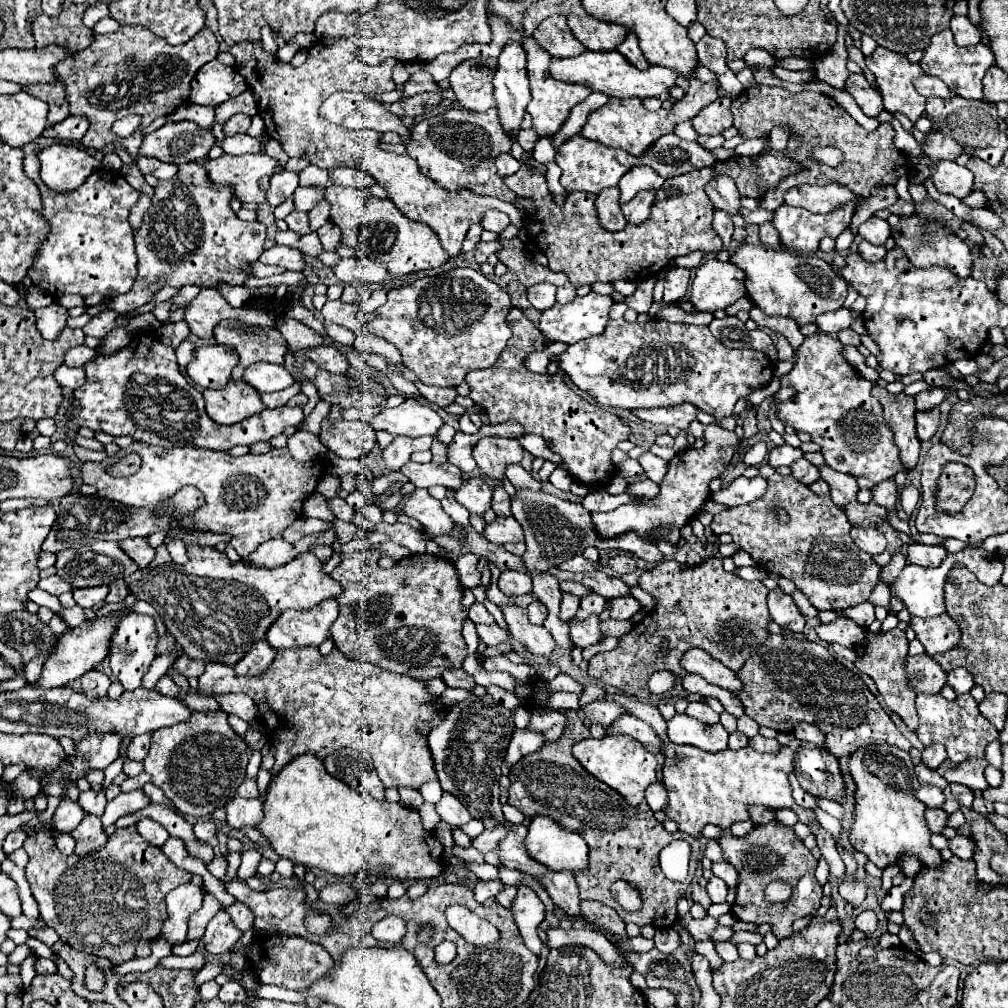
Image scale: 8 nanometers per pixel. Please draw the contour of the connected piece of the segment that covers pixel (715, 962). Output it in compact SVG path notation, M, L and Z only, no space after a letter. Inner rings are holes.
M701 940L701 942L695 942L695 952L705 956L711 964L711 968L719 968L723 964L723 960L719 958L719 954L715 952L715 946L711 940Z

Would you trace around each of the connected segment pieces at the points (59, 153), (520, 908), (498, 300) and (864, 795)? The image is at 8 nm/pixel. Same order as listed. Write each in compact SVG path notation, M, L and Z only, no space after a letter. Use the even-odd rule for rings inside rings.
M53 144L39 154L41 160L41 180L53 192L71 192L79 188L95 170L99 162L75 146Z
M521 886L521 888L517 888L517 896L511 904L511 912L513 912L513 920L519 928L519 934L525 940L527 948L539 956L539 952L543 950L543 942L537 934L537 928L545 920L543 902L531 888Z
M455 268L447 274L421 278L413 284L393 288L387 292L387 302L375 312L367 314L367 330L391 342L403 356L403 364L417 374L423 384L431 386L459 386L467 372L489 368L495 364L497 356L511 338L507 326L507 314L511 310L511 300L505 290L495 282L487 280L481 272L471 268Z
M871 744L871 746L859 746L849 760L849 774L855 782L855 818L849 830L849 842L851 846L865 854L875 866L885 868L889 864L897 864L899 858L903 854L915 854L925 866L929 868L937 868L941 864L941 856L939 852L929 844L931 832L927 828L927 822L923 818L925 806L915 800L915 790L919 788L917 776L913 772L913 762L909 752L899 750L897 746L889 746L889 744Z

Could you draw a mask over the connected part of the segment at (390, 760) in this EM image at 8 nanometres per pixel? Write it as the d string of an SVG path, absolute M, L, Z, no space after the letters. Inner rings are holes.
M305 646L277 650L271 668L259 678L237 676L225 664L207 664L205 674L199 678L199 694L225 692L249 694L259 706L261 722L269 730L269 736L277 738L271 774L277 774L297 754L313 752L323 760L329 752L351 746L371 754L381 782L389 788L419 788L423 782L437 778L427 738L415 732L415 722L425 720L437 726L449 708L439 704L437 696L431 696L415 678L349 660L337 648L329 656L321 656L319 648Z

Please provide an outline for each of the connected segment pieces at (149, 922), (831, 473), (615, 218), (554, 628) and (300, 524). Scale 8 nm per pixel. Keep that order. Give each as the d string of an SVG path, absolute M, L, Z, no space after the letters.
M135 824L115 830L107 838L107 846L103 846L103 850L95 850L95 854L87 856L61 854L55 846L53 836L43 828L27 836L27 842L23 842L23 850L29 856L29 862L25 866L25 878L31 886L33 898L39 904L43 922L53 928L71 948L95 956L105 956L115 964L123 964L135 958L135 946L141 938L155 940L159 936L159 930L167 920L165 896L175 886L187 884L191 880L191 872L177 868L163 854L161 848L145 842L145 838L137 832Z
M827 464L819 466L819 474L829 484L831 498L839 508L845 508L845 504L849 504L851 500L857 498L859 486L857 486L857 480L853 476L839 474L837 470L831 470L831 466L827 466Z
M607 188L597 196L597 212L599 212L599 222L605 230L617 232L623 230L623 226L627 224L623 212L621 212L621 204L619 204L619 188Z
M517 488L517 494L511 496L511 514L523 526L523 532L525 532L527 550L521 558L523 558L523 564L527 566L527 570L529 570L529 576L533 578L533 596L549 608L549 616L547 616L543 626L551 632L555 642L563 648L573 648L573 642L569 640L567 622L557 618L561 590L559 590L559 580L555 580L551 574L547 574L547 570L551 566L557 566L563 560L567 560L569 552L583 552L587 546L625 550L625 552L631 552L633 556L637 556L641 560L647 560L647 562L661 562L663 560L663 554L657 550L657 544L653 540L647 540L647 538L635 534L635 532L621 534L619 538L599 538L599 534L595 534L595 526L591 522L591 512L589 510L585 510L577 502L561 500L561 498L545 494L541 490L535 492L535 490L529 490L529 488Z
M297 518L297 520L287 528L287 532L283 532L283 538L285 538L287 542L297 542L297 540L301 540L301 538L307 536L307 534L325 532L325 530L329 530L329 528L331 528L331 526L329 526L327 522L323 522L323 520Z

